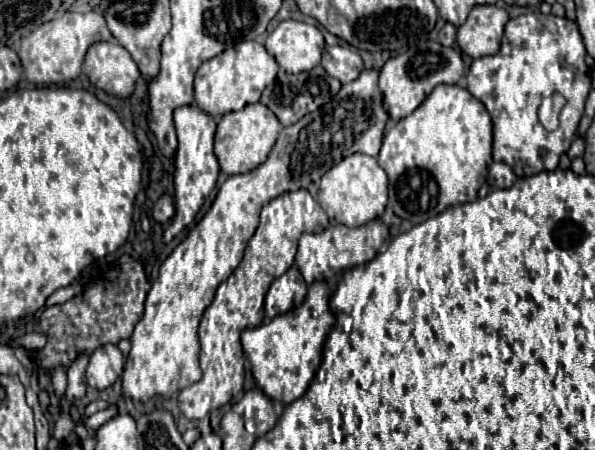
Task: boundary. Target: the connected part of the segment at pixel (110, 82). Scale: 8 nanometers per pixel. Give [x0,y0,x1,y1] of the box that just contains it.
[84,42,140,96]

